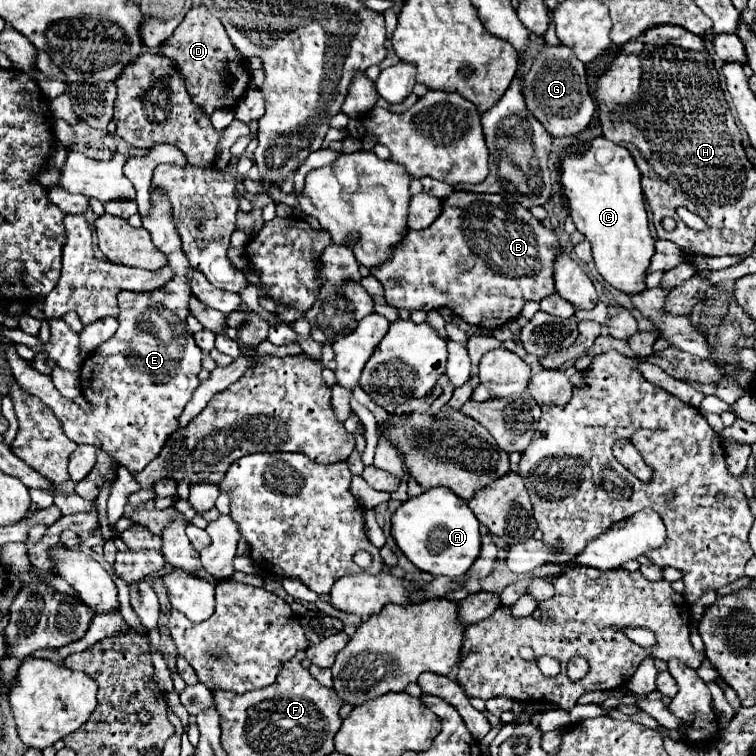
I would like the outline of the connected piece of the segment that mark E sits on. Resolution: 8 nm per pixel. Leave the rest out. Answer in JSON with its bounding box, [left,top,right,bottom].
[52,185,200,475]

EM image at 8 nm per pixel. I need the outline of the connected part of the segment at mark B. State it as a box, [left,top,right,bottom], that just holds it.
[372,193,560,329]

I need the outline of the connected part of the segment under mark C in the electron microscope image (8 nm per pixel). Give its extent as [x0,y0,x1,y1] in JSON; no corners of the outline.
[562,137,654,295]

